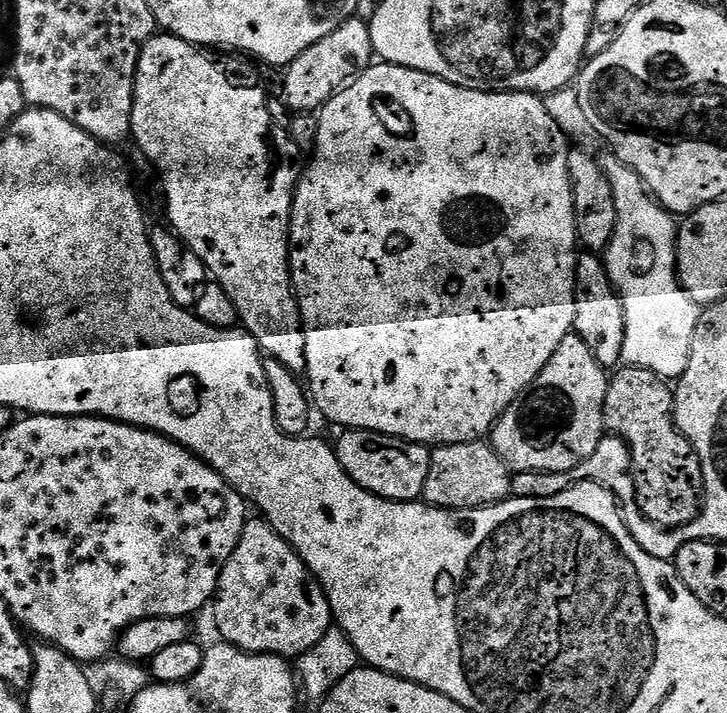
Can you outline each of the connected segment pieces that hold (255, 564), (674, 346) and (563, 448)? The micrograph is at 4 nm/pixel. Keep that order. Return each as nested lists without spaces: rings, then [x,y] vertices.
[[[245,519],[242,538],[222,570],[216,595],[210,604],[216,628],[220,631],[219,639],[258,656],[299,658],[310,650],[310,646],[318,646],[318,642],[322,642],[324,635],[333,628],[330,602],[300,555],[268,525],[267,520],[255,519]]]
[[[611,154],[605,155],[602,160],[604,173],[608,176],[608,181],[612,184],[612,193],[614,194],[614,210],[616,211],[616,229],[614,238],[608,243],[606,253],[606,267],[608,277],[612,280],[612,287],[620,293],[620,301],[624,307],[624,321],[626,322],[626,342],[622,342],[622,361],[630,368],[645,368],[654,374],[664,377],[669,382],[675,382],[680,379],[681,374],[686,370],[686,362],[690,362],[690,350],[694,342],[694,330],[700,321],[701,305],[696,304],[686,294],[686,290],[680,285],[680,279],[676,276],[676,233],[678,224],[673,213],[667,212],[662,205],[656,203],[651,192],[644,186],[644,180],[633,168],[627,168],[618,157]]]
[[[575,334],[562,338],[562,346],[546,362],[531,388],[519,396],[491,430],[494,451],[518,472],[569,472],[594,450],[606,435],[604,403],[609,373],[590,354],[590,346]]]

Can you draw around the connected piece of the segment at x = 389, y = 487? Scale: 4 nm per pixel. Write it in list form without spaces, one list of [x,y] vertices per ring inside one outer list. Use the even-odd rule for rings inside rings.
[[[344,430],[334,447],[342,470],[362,490],[374,494],[380,500],[416,502],[424,495],[426,474],[430,474],[431,451],[423,444],[411,444],[397,436],[383,436],[381,432]]]

